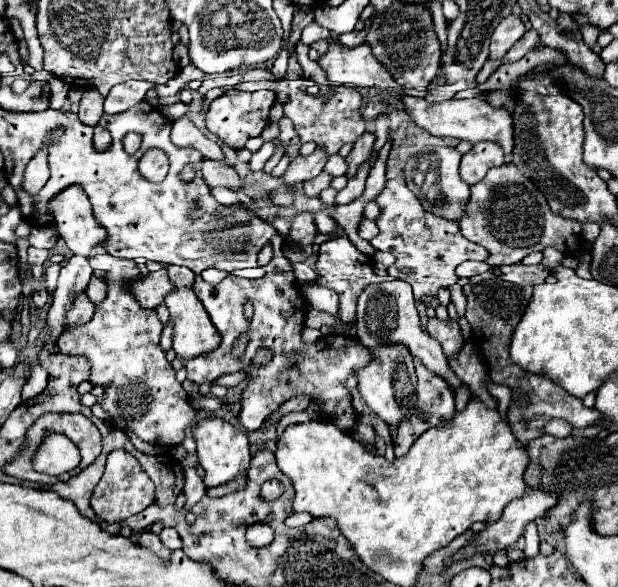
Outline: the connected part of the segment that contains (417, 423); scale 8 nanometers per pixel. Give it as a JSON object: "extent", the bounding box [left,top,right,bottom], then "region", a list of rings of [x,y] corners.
{"extent":[395,358,455,456],"region":[[[417,358],[415,362],[415,370],[417,370],[417,410],[411,414],[409,420],[403,420],[399,424],[399,432],[395,436],[395,456],[405,456],[411,448],[411,444],[429,428],[433,426],[441,426],[445,422],[451,422],[455,416],[455,402],[453,402],[453,390],[449,388],[449,384],[445,380],[441,380],[441,376],[429,372]]]}

